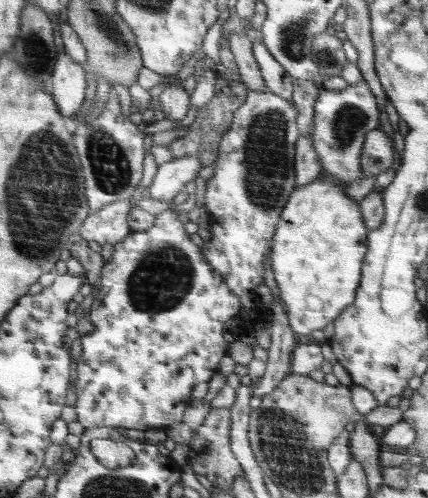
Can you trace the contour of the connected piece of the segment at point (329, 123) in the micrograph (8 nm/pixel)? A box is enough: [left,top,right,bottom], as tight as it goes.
[310,79,378,187]

